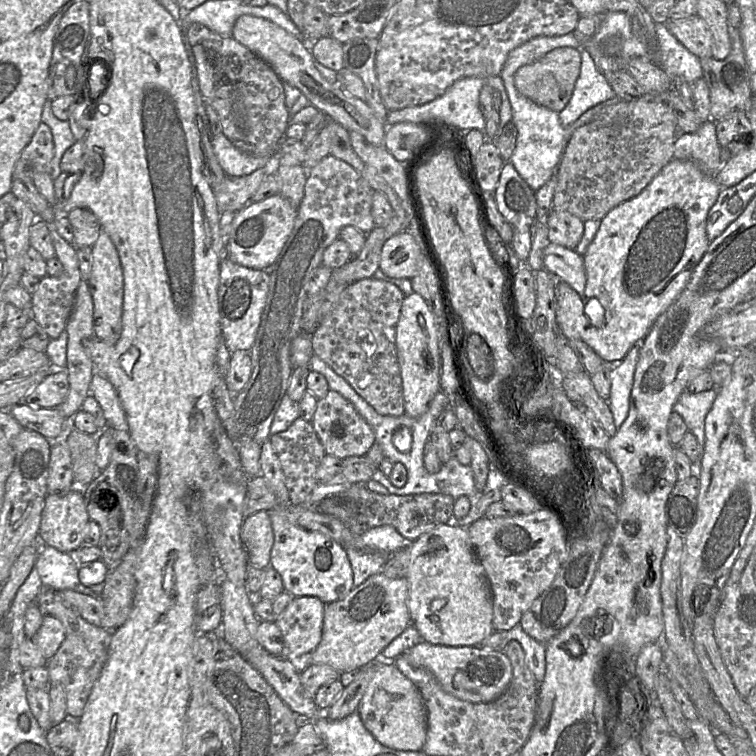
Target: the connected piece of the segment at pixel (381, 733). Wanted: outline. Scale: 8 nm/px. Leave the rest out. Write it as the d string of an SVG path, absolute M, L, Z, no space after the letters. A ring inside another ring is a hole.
M374 663L373 676L357 711L365 728L382 745L402 751L420 751L427 733L427 711L418 688L390 663Z

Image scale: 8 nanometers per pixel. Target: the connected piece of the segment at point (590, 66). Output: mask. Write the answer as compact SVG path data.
M581 50L581 68L572 96L565 108L558 113L565 127L575 122L589 108L616 96L605 75L597 68L590 53Z

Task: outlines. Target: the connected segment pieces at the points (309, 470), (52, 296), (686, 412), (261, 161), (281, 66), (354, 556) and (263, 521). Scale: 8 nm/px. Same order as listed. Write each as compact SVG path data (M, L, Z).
M299 416L285 431L270 435L268 441L278 457L290 502L293 505L304 503L319 482L316 480L315 474L326 455L311 422L307 422Z
M49 224L49 229L55 247L56 258L63 265L63 273L57 277L46 275L40 279L36 290L31 295L31 317L44 329L50 339L56 339L66 329L68 318L73 310L76 291L82 277L75 245L62 238L51 224Z
M717 387L699 393L684 391L673 406L673 411L683 418L687 429L696 437L700 460L704 453L705 417L716 399L717 392Z
M224 135L212 136L212 147L223 171L228 176L242 177L263 168L277 173L280 165L277 156L251 156L236 148Z
M253 15L240 16L233 27L232 37L239 43L254 52L262 60L268 63L283 83L288 83L298 88L304 94L310 103L319 111L327 115L328 119L335 121L344 126L348 131L356 131L363 135L371 144L375 146L384 145L385 133L387 125L385 122L379 120L368 104L347 92L340 84L328 82L316 69L314 65L314 58L310 51L310 43L315 40L306 39L299 40L280 26L272 23L261 17Z
M389 525L367 529L355 536L355 544L346 547L354 587L369 576L380 573L385 562L394 552L404 549L408 543L397 530Z
M258 511L244 518L240 528L241 541L247 554L248 564L259 569L270 565L273 546L273 530L266 511Z

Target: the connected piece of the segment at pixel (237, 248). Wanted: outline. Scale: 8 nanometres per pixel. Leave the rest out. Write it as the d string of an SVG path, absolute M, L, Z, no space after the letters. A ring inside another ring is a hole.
M280 194L262 201L251 201L236 212L229 236L227 258L257 270L267 270L274 264L295 224L297 209Z

